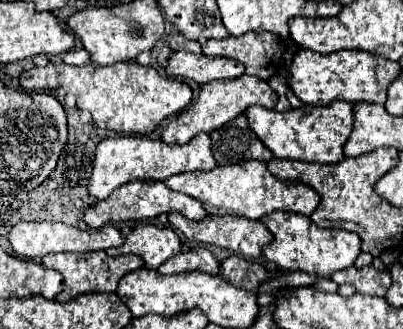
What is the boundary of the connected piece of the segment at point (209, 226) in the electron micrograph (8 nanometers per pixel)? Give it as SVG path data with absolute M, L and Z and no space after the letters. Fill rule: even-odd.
M171 212L169 214L169 222L173 228L181 230L187 240L191 242L199 242L199 244L215 244L221 248L229 248L237 254L241 254L243 258L259 258L263 254L263 248L273 242L273 234L269 234L269 230L259 222L259 220L247 220L241 216L207 216L205 220L189 220L183 214Z

